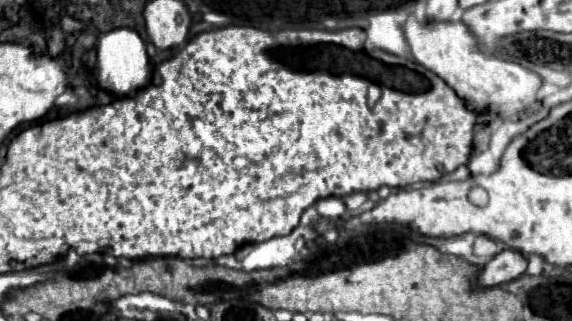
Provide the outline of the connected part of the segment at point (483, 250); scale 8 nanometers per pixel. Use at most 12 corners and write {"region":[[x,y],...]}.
{"region":[[487,235],[475,239],[475,255],[497,255],[499,243]]}

